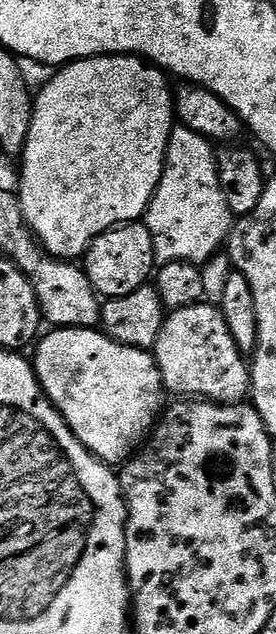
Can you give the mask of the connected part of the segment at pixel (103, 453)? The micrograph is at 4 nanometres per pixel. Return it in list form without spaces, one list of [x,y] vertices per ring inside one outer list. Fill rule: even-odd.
[[[77,326],[67,330],[54,328],[49,332],[51,334],[41,335],[37,343],[38,351],[35,352],[34,358],[32,357],[34,375],[38,377],[43,392],[51,404],[62,413],[62,419],[66,421],[68,428],[72,428],[84,448],[88,448],[104,463],[125,463],[147,441],[168,398],[168,391],[162,383],[158,362],[153,353],[113,342],[98,328]]]

